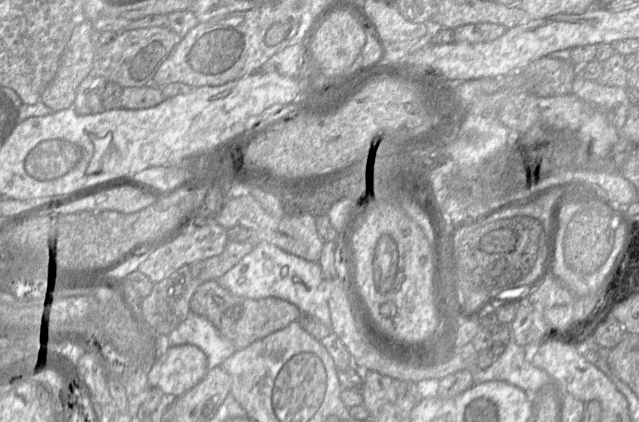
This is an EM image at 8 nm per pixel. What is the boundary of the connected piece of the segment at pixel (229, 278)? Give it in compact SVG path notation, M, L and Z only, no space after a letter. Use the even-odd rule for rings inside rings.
M256 241L254 249L217 279L217 282L237 296L286 300L296 305L300 312L315 316L332 330L329 304L325 297L325 279L318 261L308 261L266 241Z

